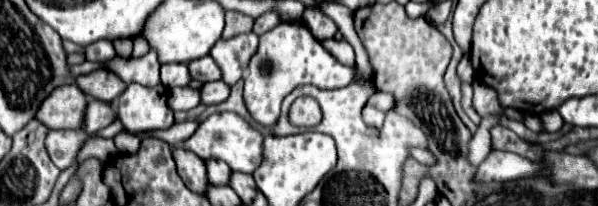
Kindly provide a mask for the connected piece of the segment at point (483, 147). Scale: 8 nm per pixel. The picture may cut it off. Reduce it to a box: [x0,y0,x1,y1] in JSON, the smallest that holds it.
[470,115,500,167]

